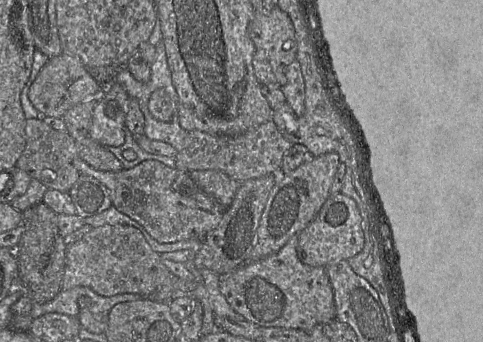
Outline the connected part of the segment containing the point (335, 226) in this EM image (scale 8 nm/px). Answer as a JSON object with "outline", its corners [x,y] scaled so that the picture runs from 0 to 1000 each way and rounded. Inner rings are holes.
{"outline":[[[710,564],[683,567],[654,635],[617,684],[615,746],[644,781],[675,781],[720,760],[754,722],[754,640],[739,594]]]}

